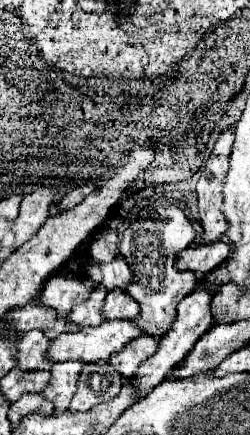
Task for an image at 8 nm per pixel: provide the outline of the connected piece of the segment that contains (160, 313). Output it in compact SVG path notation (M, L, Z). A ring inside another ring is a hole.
M166 200L138 210L130 226L124 230L120 254L126 258L132 270L132 282L126 292L140 304L140 318L136 318L136 322L146 334L152 334L156 338L164 336L176 320L176 306L186 294L194 290L196 274L176 270L176 254L188 248L194 238L196 230L192 220L176 202Z

